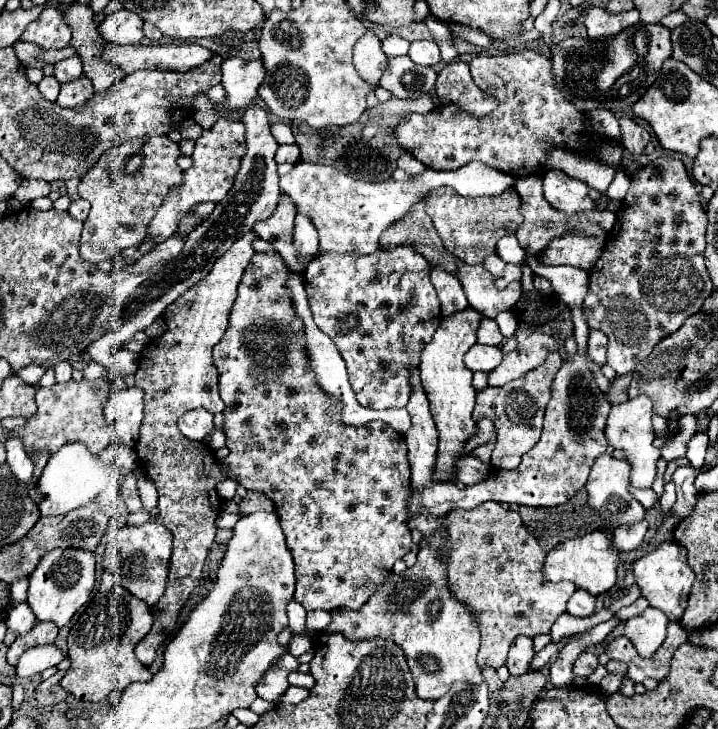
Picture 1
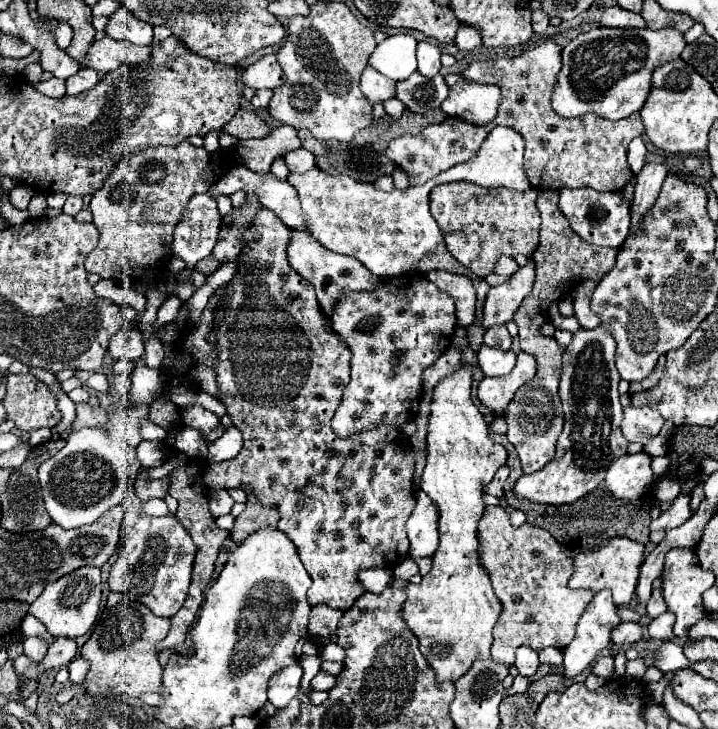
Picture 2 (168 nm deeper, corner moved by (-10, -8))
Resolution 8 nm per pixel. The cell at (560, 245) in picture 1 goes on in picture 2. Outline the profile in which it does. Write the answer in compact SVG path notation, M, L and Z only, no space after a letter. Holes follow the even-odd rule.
M540 190L536 200L538 212L542 216L540 226L540 246L532 254L534 266L536 266L536 280L532 292L524 298L522 306L514 314L514 322L518 324L520 348L536 358L538 370L536 376L518 388L514 400L504 410L506 422L508 422L508 440L514 444L524 474L532 474L540 468L544 468L556 452L556 440L564 426L564 412L562 402L558 396L558 382L562 374L562 352L564 348L552 340L546 338L540 328L544 322L548 322L548 306L554 300L560 300L568 296L568 292L574 288L574 284L580 284L586 278L598 278L598 274L608 272L616 262L616 248L598 248L574 234L570 230L570 224L566 216L558 210L558 190Z

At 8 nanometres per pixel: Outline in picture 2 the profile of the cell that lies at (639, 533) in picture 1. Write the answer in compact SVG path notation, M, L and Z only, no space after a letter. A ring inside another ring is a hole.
M680 490L678 498L672 502L672 506L666 512L662 512L656 520L652 520L650 530L670 530L670 528L682 526L694 514L690 500L692 500L692 492Z

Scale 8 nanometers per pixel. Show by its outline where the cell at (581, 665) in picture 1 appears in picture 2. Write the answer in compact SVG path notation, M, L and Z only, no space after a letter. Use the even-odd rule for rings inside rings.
M600 656L594 666L592 666L592 674L602 676L602 678L612 678L614 676L614 658L612 656Z

